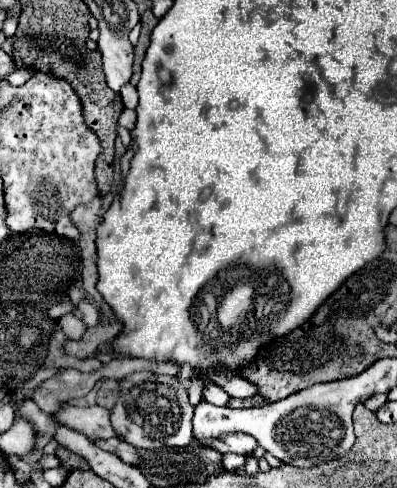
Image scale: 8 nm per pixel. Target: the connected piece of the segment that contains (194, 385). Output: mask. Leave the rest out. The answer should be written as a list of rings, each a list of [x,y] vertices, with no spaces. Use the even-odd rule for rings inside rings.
[[[197,370],[192,371],[191,385],[188,387],[189,402],[196,407],[202,401],[202,390],[204,388],[204,374]]]

